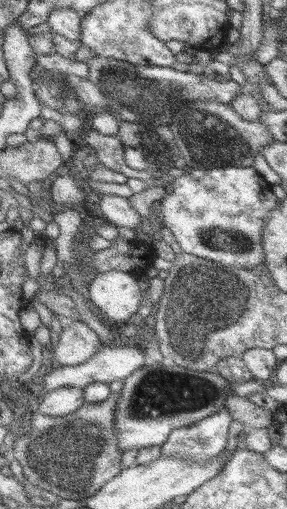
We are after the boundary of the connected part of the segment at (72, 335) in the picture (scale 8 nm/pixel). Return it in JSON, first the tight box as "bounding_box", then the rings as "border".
{"bounding_box":[46,320,104,366],"border":[[[73,320],[62,328],[54,345],[46,348],[54,366],[74,366],[92,357],[104,345],[86,324]]]}

